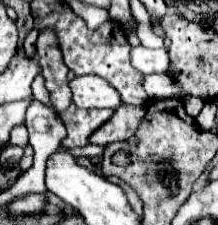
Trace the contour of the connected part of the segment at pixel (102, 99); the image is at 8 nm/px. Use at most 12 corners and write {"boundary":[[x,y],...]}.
{"boundary":[[100,77],[70,81],[82,109],[118,109],[120,93]]}

